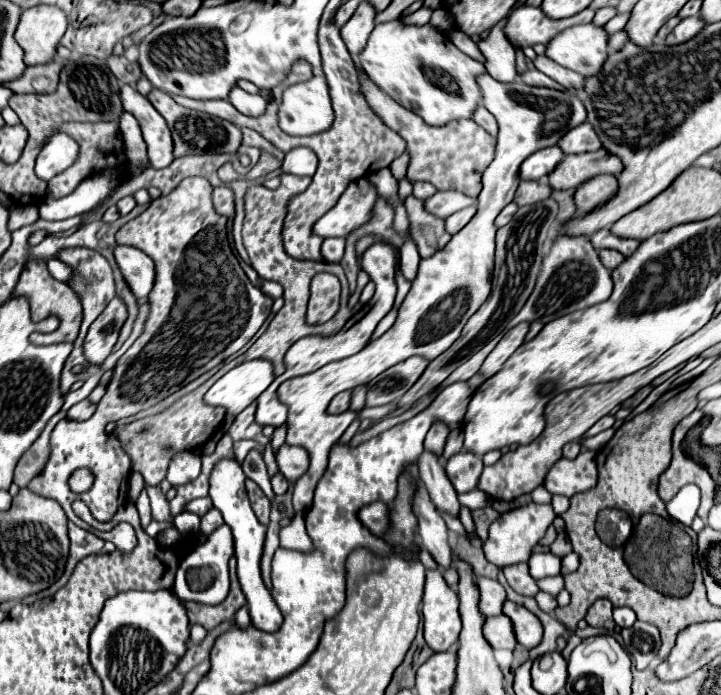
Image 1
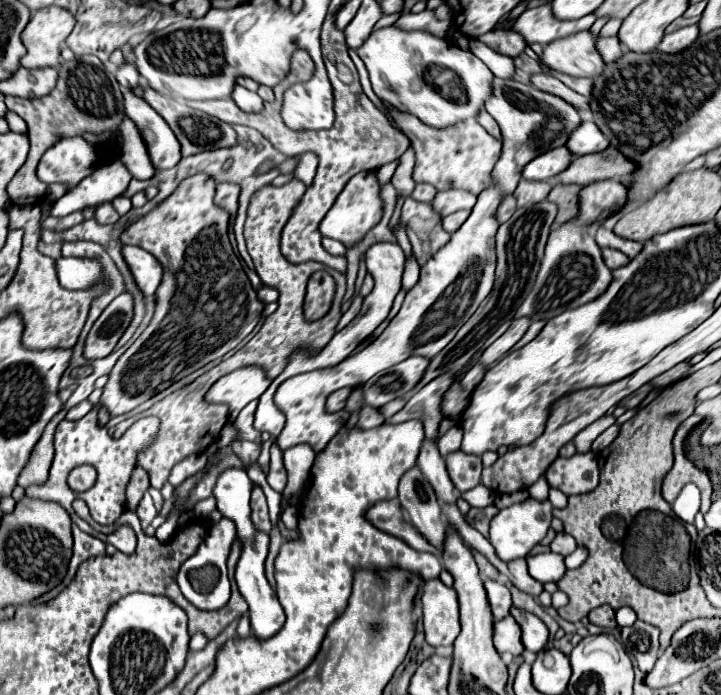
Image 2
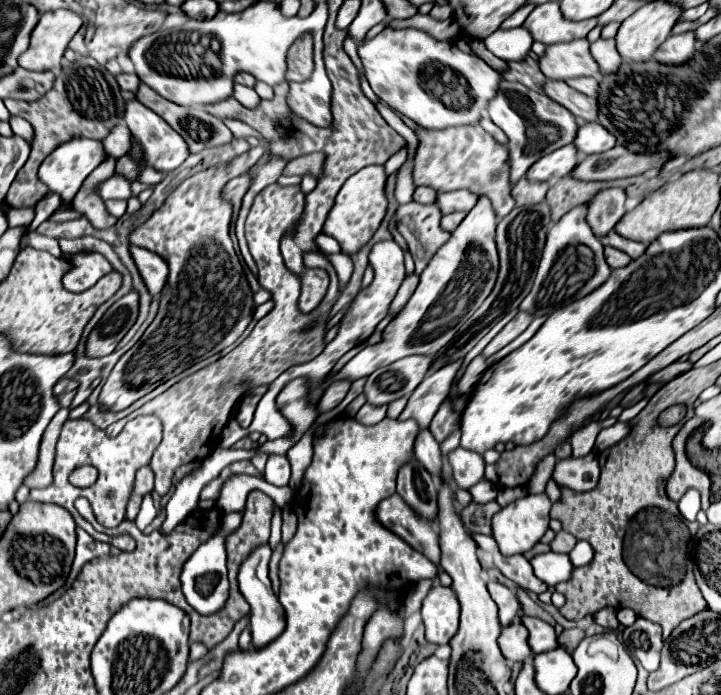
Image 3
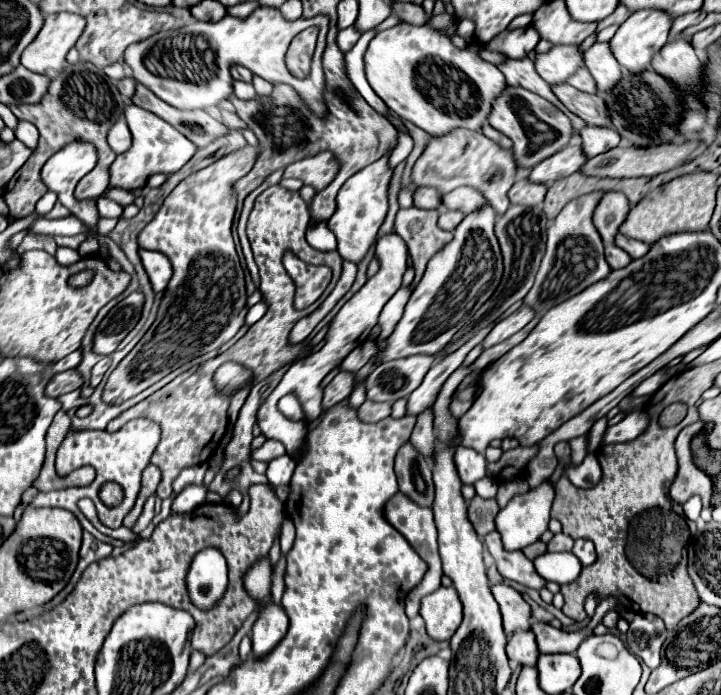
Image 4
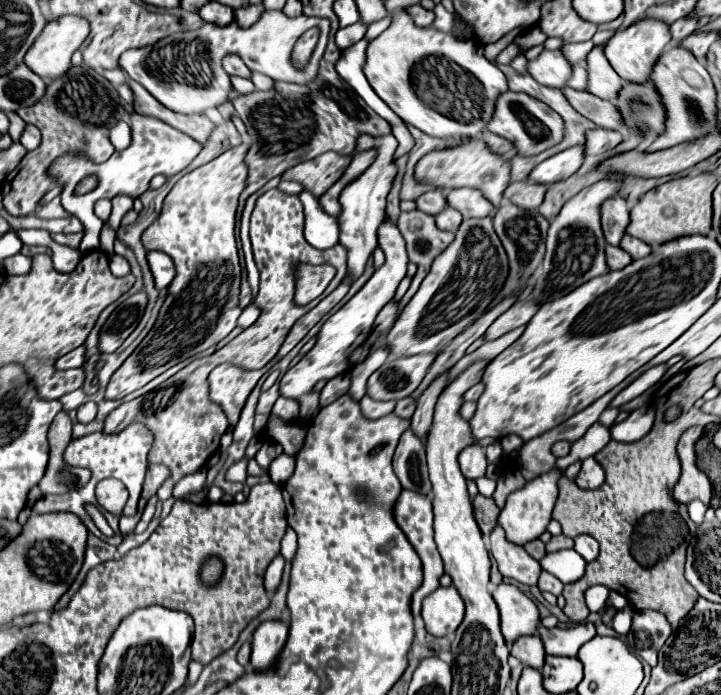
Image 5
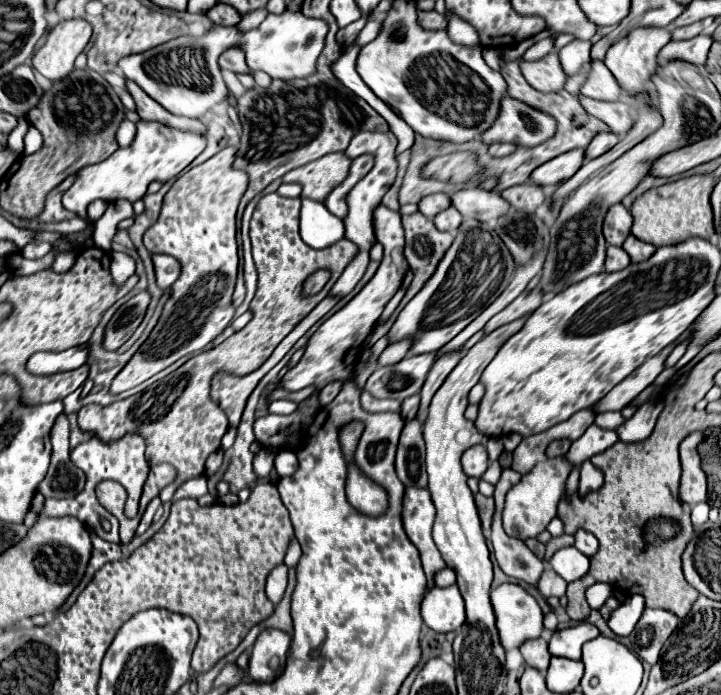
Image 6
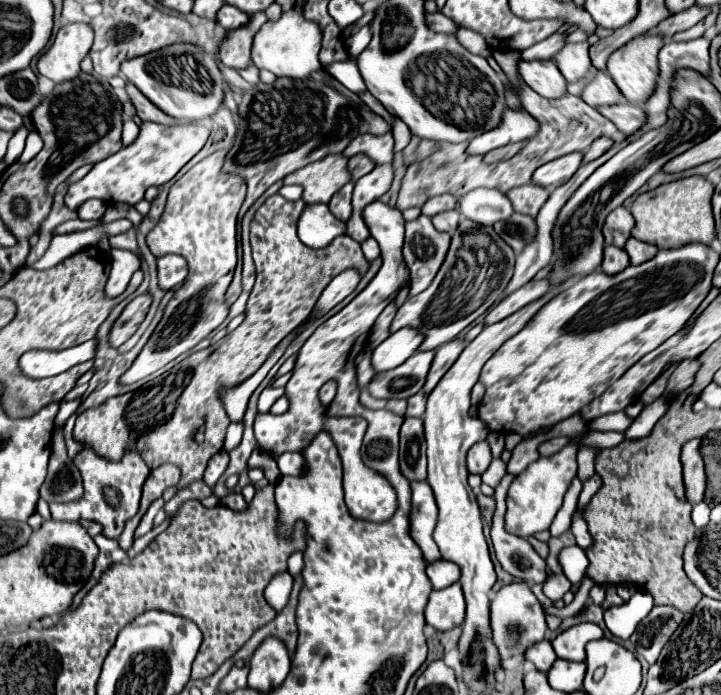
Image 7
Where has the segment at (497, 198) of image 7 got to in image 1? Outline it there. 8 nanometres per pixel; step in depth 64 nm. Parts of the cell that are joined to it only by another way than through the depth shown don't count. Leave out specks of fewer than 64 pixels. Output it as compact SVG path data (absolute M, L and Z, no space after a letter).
M436 192L434 196L426 198L424 200L424 208L438 216L438 218L448 218L450 214L454 214L456 210L462 210L464 206L472 206L476 200L474 198L468 198L460 192Z

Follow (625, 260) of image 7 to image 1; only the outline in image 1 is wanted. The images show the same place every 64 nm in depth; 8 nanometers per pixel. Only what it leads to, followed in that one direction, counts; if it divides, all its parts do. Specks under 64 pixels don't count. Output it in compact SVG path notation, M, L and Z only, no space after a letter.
M600 250L598 256L600 256L600 262L602 262L608 270L616 268L616 266L624 260L624 256L622 256L620 252L616 252L616 250Z

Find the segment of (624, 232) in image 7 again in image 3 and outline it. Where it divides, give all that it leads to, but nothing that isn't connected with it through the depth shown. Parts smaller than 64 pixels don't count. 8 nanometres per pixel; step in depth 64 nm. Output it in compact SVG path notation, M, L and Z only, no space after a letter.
M606 188L594 194L588 200L588 214L586 222L590 224L592 232L596 236L604 236L610 232L618 220L626 214L626 194L622 188Z

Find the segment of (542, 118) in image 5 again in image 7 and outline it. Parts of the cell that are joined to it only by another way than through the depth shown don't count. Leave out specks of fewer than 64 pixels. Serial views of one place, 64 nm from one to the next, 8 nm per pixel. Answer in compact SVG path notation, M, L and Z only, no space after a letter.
M506 108L502 114L502 122L494 130L484 132L470 142L468 154L486 154L498 146L506 146L520 140L532 140L534 136L538 136L538 132L540 122L532 114L528 114L526 110Z

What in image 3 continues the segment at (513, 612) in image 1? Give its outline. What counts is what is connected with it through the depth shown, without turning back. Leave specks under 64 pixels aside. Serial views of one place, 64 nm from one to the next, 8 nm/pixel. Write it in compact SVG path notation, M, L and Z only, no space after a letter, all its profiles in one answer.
M520 614L520 622L528 628L528 646L534 654L558 648L558 636L550 624L526 614Z

